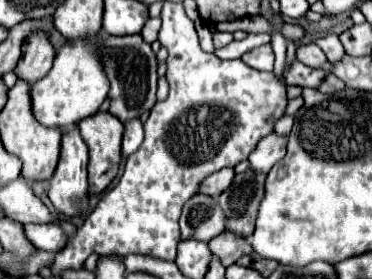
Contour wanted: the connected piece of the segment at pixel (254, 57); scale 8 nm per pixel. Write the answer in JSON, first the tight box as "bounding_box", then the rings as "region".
{"bounding_box":[242,44,274,70],"region":[[[264,44],[264,46],[258,46],[250,52],[246,52],[242,56],[242,60],[256,68],[256,70],[272,70],[274,68],[274,52],[272,52],[272,46],[270,44]]]}

